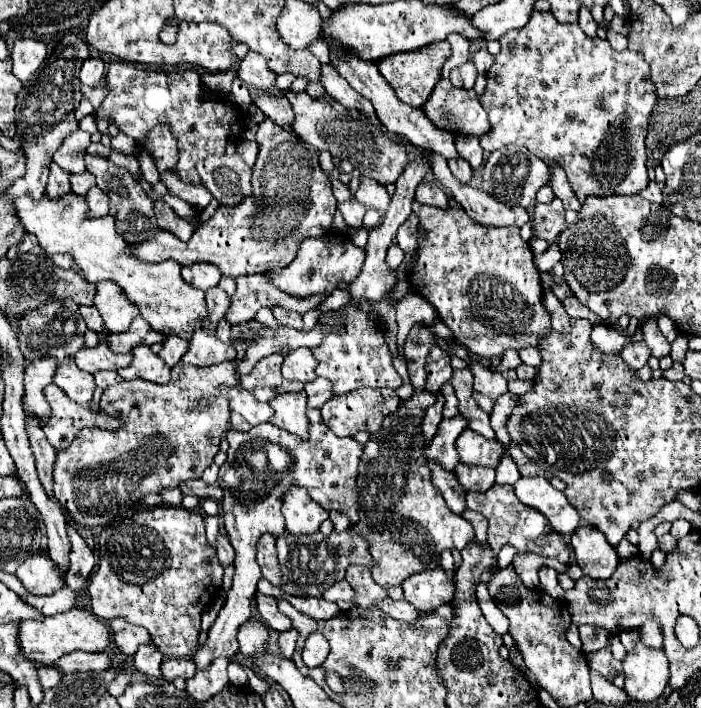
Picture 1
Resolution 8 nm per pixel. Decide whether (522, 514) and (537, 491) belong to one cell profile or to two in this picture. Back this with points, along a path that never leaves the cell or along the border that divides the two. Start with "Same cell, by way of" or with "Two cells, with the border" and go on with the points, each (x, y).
Two cells, with the border (514, 486), (516, 497), (524, 505), (537, 509), (542, 515), (545, 515), (546, 519), (552, 524), (552, 527), (563, 536)

